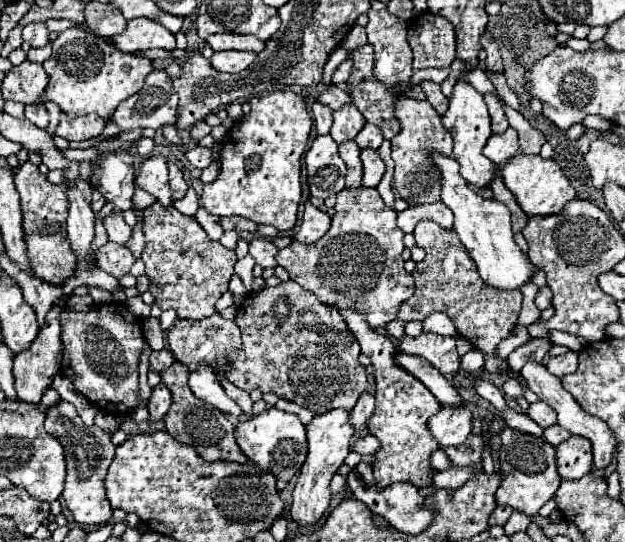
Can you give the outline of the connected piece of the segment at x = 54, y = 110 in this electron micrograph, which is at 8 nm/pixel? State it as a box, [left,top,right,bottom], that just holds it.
[44,102,61,136]

